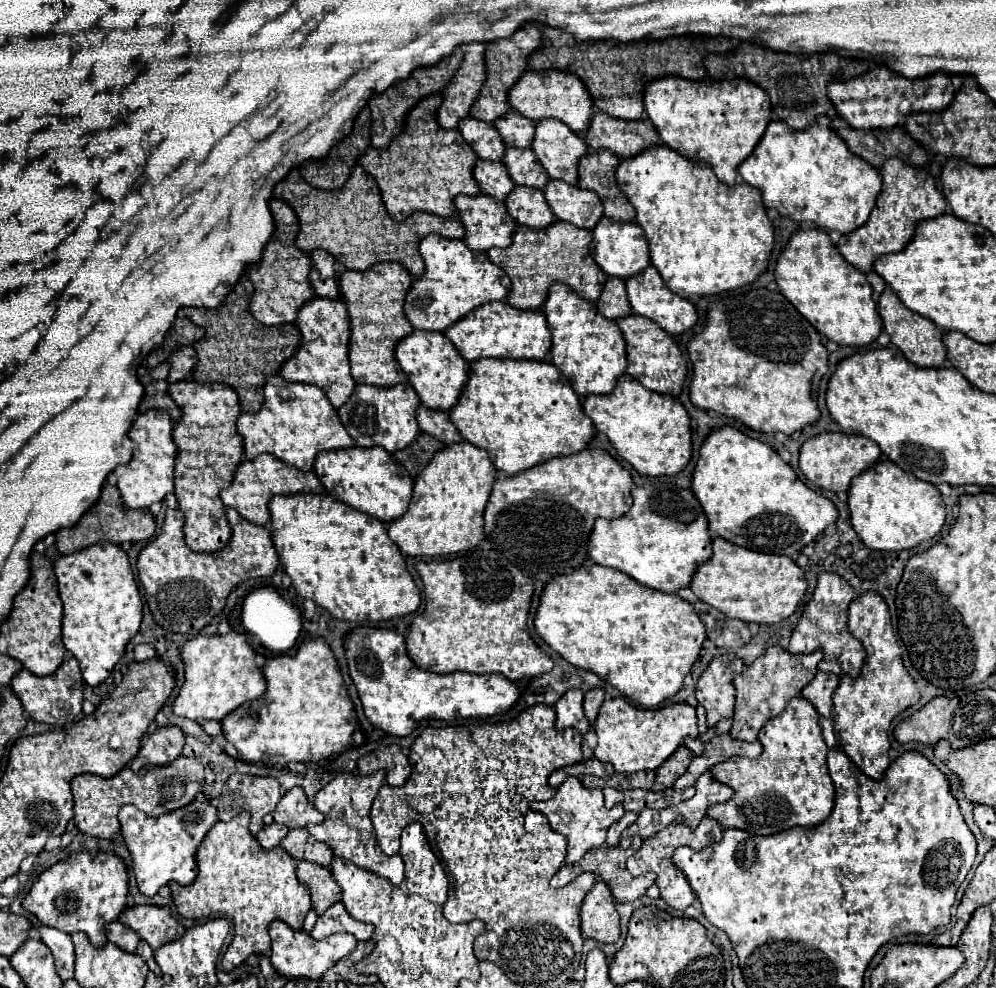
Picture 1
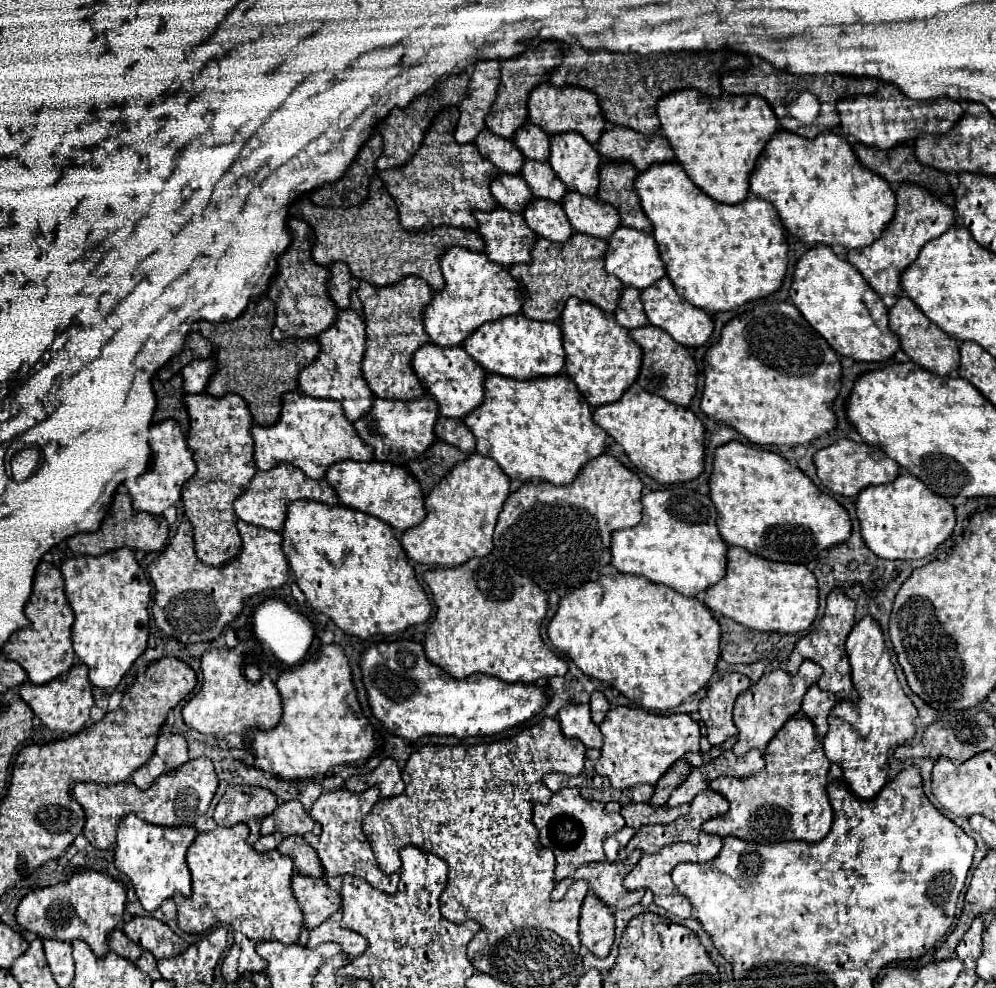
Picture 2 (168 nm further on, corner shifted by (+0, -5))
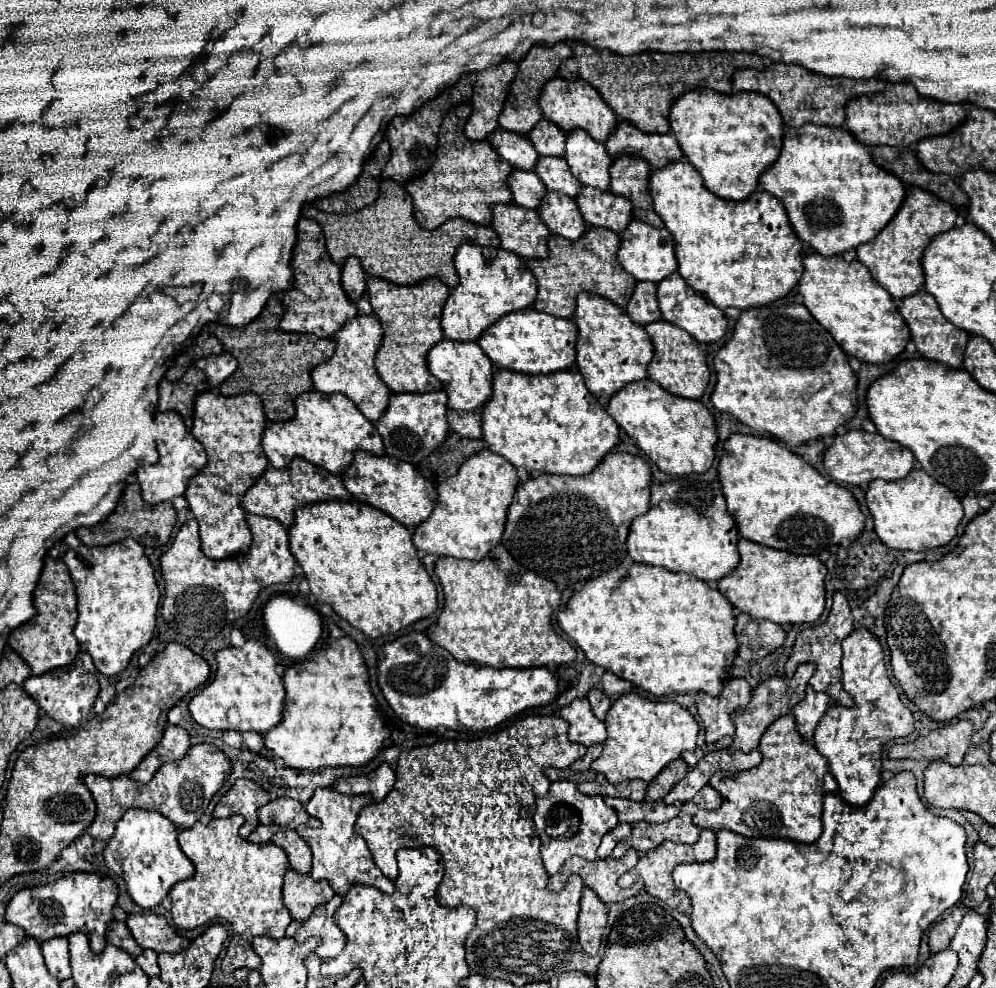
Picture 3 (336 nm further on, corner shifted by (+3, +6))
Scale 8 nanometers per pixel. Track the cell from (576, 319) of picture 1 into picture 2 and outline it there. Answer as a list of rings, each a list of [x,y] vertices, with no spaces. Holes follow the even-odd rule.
[[[579,298],[567,300],[559,318],[559,326],[563,332],[565,374],[577,384],[585,400],[593,408],[619,400],[635,382],[641,366],[641,348],[629,336],[629,330],[619,326],[613,314],[607,314]]]

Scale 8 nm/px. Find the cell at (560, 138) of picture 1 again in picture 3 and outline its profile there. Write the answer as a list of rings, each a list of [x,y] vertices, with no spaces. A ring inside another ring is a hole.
[[[576,129],[566,135],[566,161],[572,175],[582,183],[596,189],[608,189],[612,157],[604,145],[594,141],[586,131]]]

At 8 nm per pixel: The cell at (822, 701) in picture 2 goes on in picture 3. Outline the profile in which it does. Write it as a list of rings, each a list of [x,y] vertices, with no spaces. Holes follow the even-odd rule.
[[[808,685],[804,701],[800,701],[794,707],[792,713],[794,713],[794,719],[796,719],[796,729],[808,743],[812,743],[814,729],[818,727],[820,719],[824,717],[828,703],[830,703],[830,697],[826,693],[818,693]]]

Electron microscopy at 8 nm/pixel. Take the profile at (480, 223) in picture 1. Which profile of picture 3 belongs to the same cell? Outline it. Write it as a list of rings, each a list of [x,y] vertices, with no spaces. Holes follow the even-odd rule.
[[[516,203],[494,205],[492,227],[500,237],[500,245],[524,259],[548,257],[550,229],[544,225],[536,209],[526,209]]]

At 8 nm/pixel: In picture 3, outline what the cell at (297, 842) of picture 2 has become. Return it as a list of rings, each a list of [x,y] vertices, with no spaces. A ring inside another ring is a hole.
[[[280,827],[278,833],[272,839],[274,845],[278,845],[280,849],[284,849],[284,853],[288,855],[290,867],[298,873],[310,873],[310,863],[312,863],[312,853],[310,847],[306,845],[306,841],[290,827]]]

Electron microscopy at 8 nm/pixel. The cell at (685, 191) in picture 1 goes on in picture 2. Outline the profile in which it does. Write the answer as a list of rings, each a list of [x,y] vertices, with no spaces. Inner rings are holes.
[[[659,162],[659,166],[651,166],[651,170],[645,170],[645,172],[639,172],[637,178],[635,178],[635,192],[639,194],[639,200],[641,200],[641,206],[643,210],[647,212],[647,218],[651,220],[653,224],[653,238],[657,240],[657,246],[659,246],[659,256],[665,264],[665,270],[667,270],[667,276],[669,280],[673,282],[675,290],[693,306],[697,308],[703,308],[707,312],[725,312],[725,310],[731,310],[735,306],[741,306],[749,300],[757,300],[757,298],[765,298],[773,292],[777,292],[781,288],[781,282],[785,278],[785,272],[787,272],[787,240],[785,240],[785,234],[783,234],[783,224],[779,220],[779,214],[777,210],[771,206],[771,202],[767,200],[761,200],[757,196],[747,196],[743,202],[739,204],[723,204],[723,202],[717,202],[713,198],[709,198],[707,194],[703,194],[703,190],[699,190],[691,178],[685,174],[685,170],[677,164],[677,162]]]

